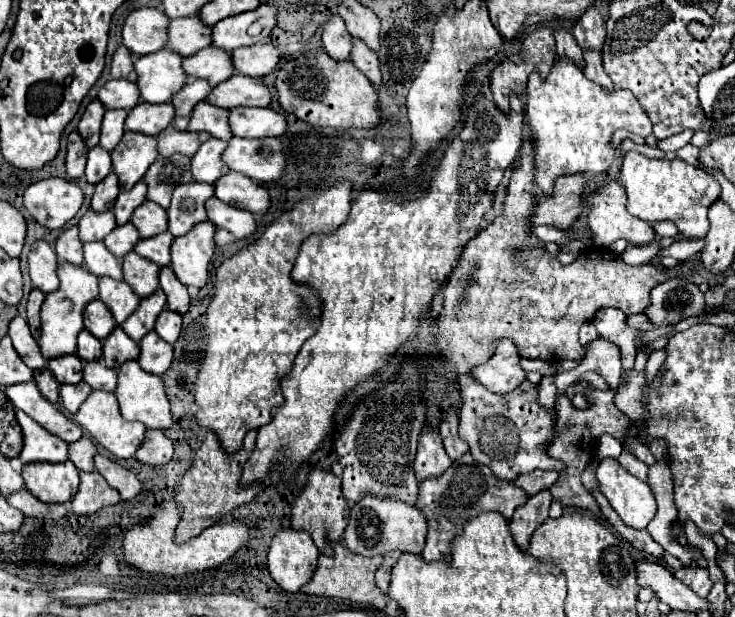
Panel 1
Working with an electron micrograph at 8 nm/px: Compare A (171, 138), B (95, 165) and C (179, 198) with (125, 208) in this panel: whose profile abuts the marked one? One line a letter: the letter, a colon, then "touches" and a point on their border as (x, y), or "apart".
A: apart
B: apart
C: apart

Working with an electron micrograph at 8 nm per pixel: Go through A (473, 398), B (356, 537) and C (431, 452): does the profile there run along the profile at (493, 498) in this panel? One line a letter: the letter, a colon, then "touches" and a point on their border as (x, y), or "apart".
A: touches (489, 468)
B: touches (426, 523)
C: touches (439, 475)

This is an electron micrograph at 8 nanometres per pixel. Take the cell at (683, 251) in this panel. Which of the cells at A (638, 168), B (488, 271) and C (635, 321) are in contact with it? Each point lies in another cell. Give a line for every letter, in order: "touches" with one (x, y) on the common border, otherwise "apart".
A: touches (692, 238)
B: touches (689, 258)
C: apart

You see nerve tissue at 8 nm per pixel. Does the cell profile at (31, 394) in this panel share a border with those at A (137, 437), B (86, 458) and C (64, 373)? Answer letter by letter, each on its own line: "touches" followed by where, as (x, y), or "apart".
A: touches (79, 424)
B: touches (75, 440)
C: apart

